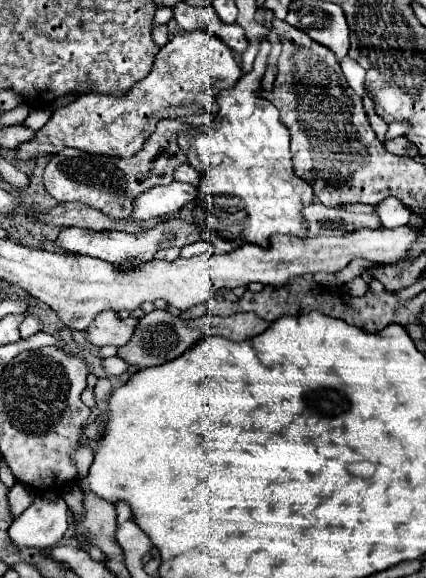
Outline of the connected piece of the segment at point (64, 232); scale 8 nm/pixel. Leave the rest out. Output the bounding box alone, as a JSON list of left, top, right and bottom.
[56,218,200,266]

